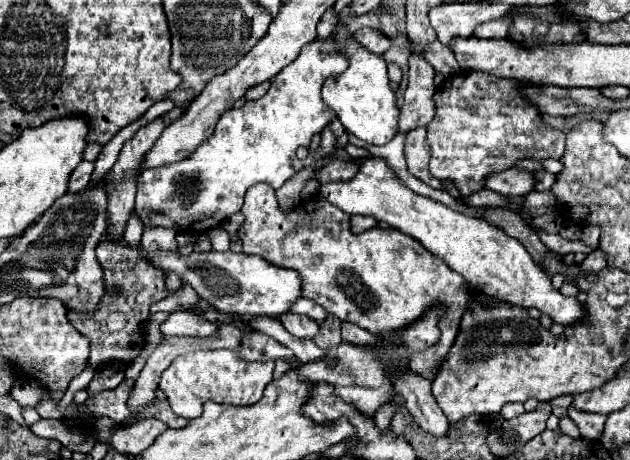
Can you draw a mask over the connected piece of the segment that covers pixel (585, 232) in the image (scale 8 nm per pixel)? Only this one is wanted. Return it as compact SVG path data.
M584 226L582 228L582 242L590 244L590 246L598 246L598 234L600 234L600 226Z

